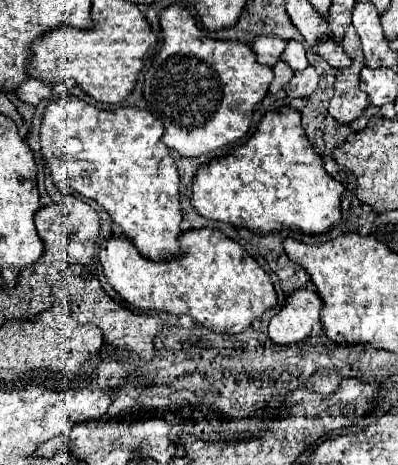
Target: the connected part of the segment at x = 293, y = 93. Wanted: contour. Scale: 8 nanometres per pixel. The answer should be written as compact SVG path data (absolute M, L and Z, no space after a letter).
M310 65L306 67L302 73L294 73L292 81L286 85L286 93L288 97L308 97L318 89L318 73L316 69Z

